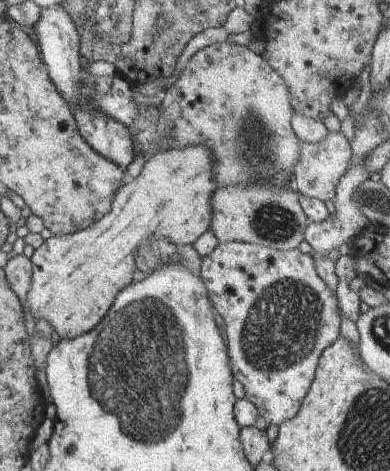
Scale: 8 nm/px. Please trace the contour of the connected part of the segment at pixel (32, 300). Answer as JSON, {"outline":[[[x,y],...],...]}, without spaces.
{"outline":[[[189,145],[189,147],[185,147],[184,149],[169,147],[169,149],[148,156],[141,173],[139,173],[135,179],[131,178],[126,180],[122,187],[119,187],[119,190],[115,193],[111,210],[103,218],[100,218],[99,221],[93,223],[86,229],[65,236],[52,236],[50,239],[47,239],[41,247],[35,250],[33,257],[30,259],[32,262],[32,283],[29,293],[27,293],[24,311],[32,314],[35,321],[40,319],[46,320],[61,339],[71,339],[71,337],[75,338],[95,329],[95,327],[103,320],[103,317],[106,317],[108,314],[113,301],[115,301],[115,297],[117,297],[117,293],[120,293],[125,287],[132,284],[135,269],[138,268],[135,265],[135,256],[138,254],[137,251],[139,245],[148,239],[165,239],[165,241],[169,241],[169,243],[173,243],[177,247],[182,247],[189,244],[195,244],[195,241],[197,241],[201,235],[210,231],[211,221],[213,221],[211,199],[213,199],[213,193],[215,193],[215,190],[218,189],[217,185],[215,185],[217,181],[215,180],[215,177],[213,177],[213,161],[215,161],[215,157],[207,145]]]}

